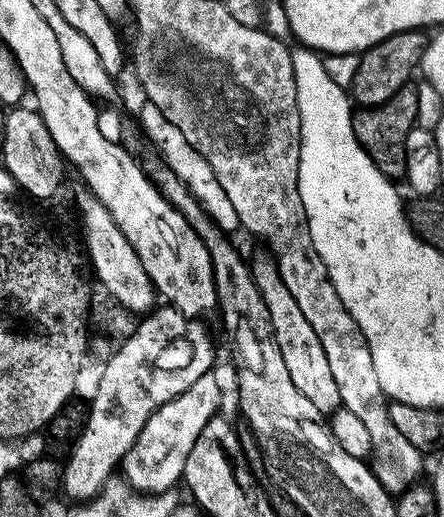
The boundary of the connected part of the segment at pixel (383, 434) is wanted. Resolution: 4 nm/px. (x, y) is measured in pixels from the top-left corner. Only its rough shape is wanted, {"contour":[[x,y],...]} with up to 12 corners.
{"contour":[[335,289],[302,307],[321,339],[340,406],[363,424],[390,494],[424,458],[391,425],[355,317]]}

